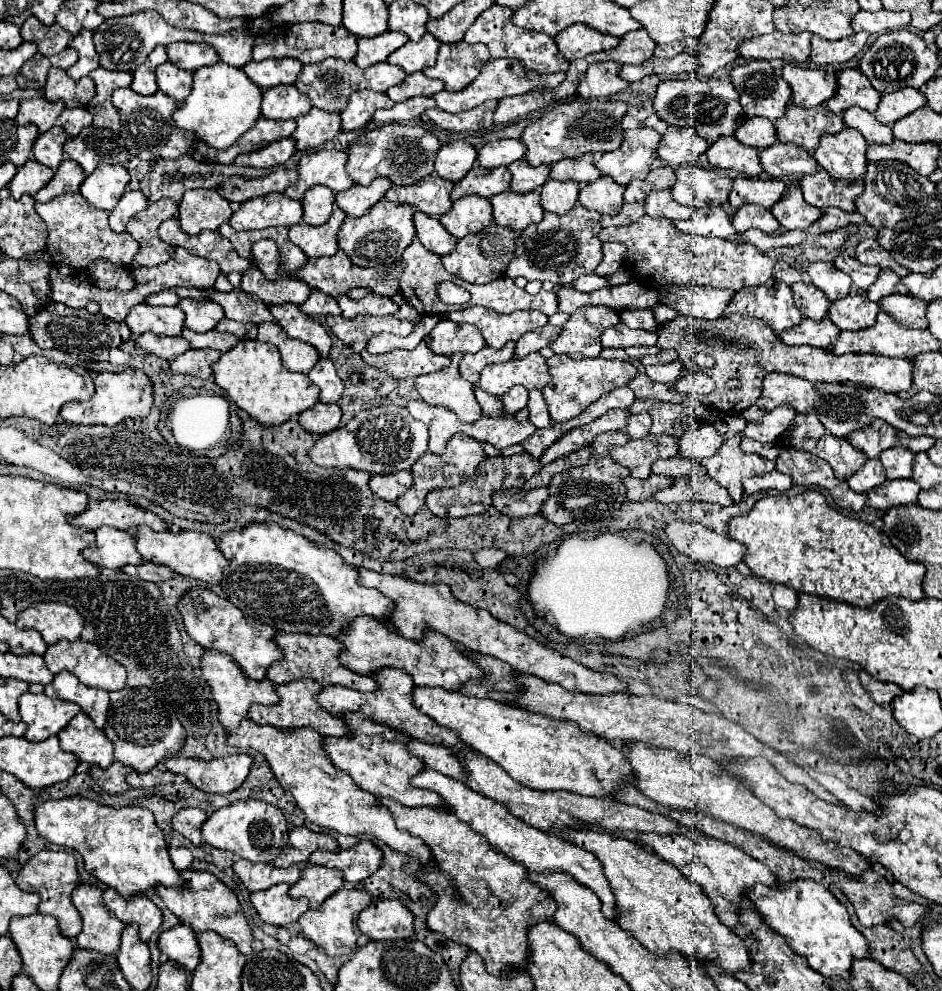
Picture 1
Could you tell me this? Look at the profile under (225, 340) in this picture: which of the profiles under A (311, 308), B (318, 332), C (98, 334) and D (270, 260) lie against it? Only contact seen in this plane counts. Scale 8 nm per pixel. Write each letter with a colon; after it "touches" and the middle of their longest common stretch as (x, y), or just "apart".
A: apart
B: apart
C: apart
D: apart

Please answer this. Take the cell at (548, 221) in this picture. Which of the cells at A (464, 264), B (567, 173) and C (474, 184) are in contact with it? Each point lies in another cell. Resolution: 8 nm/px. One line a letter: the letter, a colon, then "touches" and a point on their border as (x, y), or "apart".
A: touches (513, 255)
B: apart
C: apart

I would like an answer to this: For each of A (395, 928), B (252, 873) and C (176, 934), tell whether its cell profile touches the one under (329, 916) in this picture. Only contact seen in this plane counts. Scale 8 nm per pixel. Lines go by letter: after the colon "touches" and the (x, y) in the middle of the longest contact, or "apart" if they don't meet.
A: touches (358, 916)
B: apart
C: apart

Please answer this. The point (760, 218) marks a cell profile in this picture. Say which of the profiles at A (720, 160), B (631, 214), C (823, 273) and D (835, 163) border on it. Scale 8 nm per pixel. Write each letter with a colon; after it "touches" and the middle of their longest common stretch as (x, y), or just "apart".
A: apart
B: apart
C: apart
D: apart

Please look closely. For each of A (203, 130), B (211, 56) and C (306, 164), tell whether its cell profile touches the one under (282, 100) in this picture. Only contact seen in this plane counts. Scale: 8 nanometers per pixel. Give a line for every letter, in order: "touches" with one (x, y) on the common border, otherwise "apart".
A: touches (261, 102)
B: apart
C: apart

